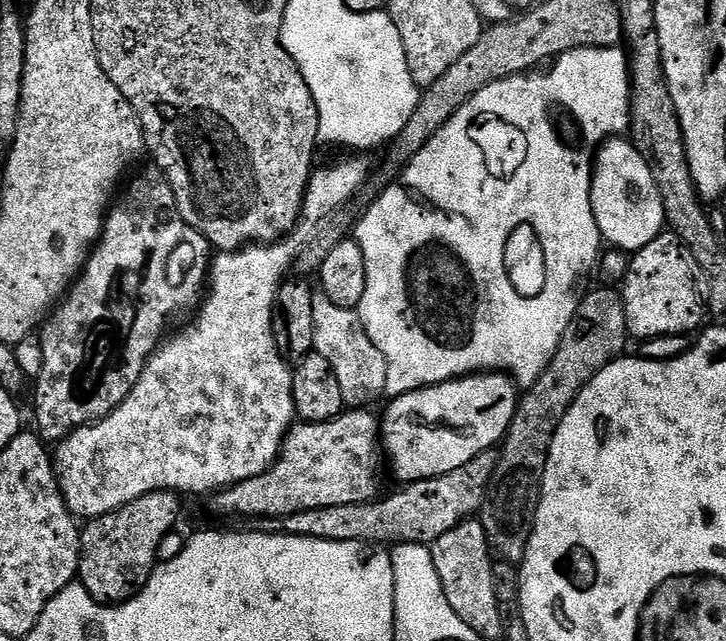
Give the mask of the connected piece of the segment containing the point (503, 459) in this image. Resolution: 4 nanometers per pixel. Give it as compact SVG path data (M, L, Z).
M596 288L579 297L576 313L566 330L562 334L562 342L554 354L554 358L546 366L542 378L534 382L531 388L527 389L519 397L516 405L516 413L510 422L508 432L505 434L502 443L498 448L496 457L496 469L488 483L486 498L482 502L478 519L480 525L486 530L488 547L492 549L497 557L508 562L523 561L526 554L526 546L530 542L532 527L536 521L536 511L540 501L540 491L544 481L546 462L550 454L550 446L566 410L578 398L581 390L612 361L621 359L624 347L630 341L628 323L626 322L626 310L624 309L624 297L619 291L612 288Z

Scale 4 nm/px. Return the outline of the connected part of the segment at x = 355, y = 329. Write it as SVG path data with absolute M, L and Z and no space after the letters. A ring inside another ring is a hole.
M322 290L317 291L314 295L314 342L312 347L318 354L322 354L322 358L326 358L326 362L330 362L334 375L338 377L338 386L342 390L344 403L349 409L367 409L376 399L384 396L386 358L382 358L382 350L378 350L378 346L374 346L374 342L370 342L370 334L366 334L366 330L362 326L359 311L334 306L334 302L330 302L330 298Z

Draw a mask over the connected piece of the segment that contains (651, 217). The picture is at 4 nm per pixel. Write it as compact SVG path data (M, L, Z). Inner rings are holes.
M605 139L604 145L594 152L590 206L601 237L607 243L609 240L614 247L621 248L625 254L631 254L654 242L654 238L665 231L664 203L658 182L654 182L654 174L644 155L631 139L616 139Z

